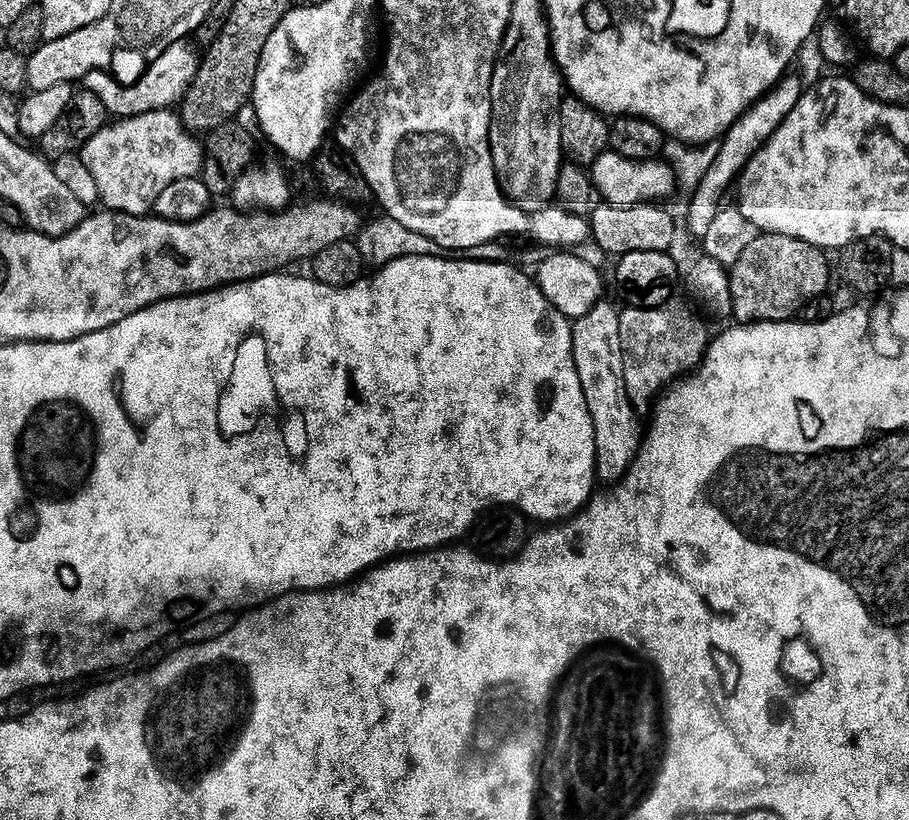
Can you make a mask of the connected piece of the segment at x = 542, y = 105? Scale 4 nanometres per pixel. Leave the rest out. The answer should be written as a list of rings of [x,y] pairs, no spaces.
[[[513,18],[493,72],[492,125],[488,135],[496,174],[513,197],[531,192],[551,197],[555,193],[556,184],[562,179],[560,160],[565,159],[560,129],[560,104],[565,95],[566,85],[552,54],[552,32],[547,19]]]

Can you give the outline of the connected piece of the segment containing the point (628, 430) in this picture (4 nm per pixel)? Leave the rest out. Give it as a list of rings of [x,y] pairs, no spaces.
[[[602,298],[582,319],[572,325],[574,366],[582,382],[582,394],[586,394],[590,418],[594,422],[596,470],[601,481],[623,481],[629,475],[642,446],[642,428],[640,432],[640,424],[636,421],[638,412],[624,385],[620,314],[619,307],[615,308],[608,298]]]

